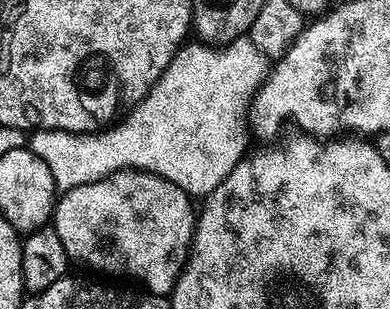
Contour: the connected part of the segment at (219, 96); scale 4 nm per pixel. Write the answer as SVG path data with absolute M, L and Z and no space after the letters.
M247 36L239 37L231 41L230 44L219 47L213 47L207 43L195 44L185 43L181 45L180 50L174 55L174 59L170 59L166 71L162 71L162 75L150 87L147 95L137 105L131 106L123 114L122 119L117 120L111 127L105 127L95 133L68 133L65 129L37 129L31 134L30 148L32 153L38 155L38 159L42 159L46 163L46 167L50 167L50 175L54 175L57 190L67 191L74 187L82 187L86 183L101 181L111 176L112 173L122 173L126 169L138 169L145 173L156 173L160 177L170 179L170 183L182 187L182 191L186 191L189 197L203 199L214 191L214 187L218 187L218 183L222 183L222 179L226 179L226 175L230 175L230 171L234 171L234 167L246 153L246 150L244 150L246 112L251 104L253 93L260 88L264 78L268 76L270 61L269 58L262 55L262 51L258 51L258 47L254 47L254 43L248 40Z

